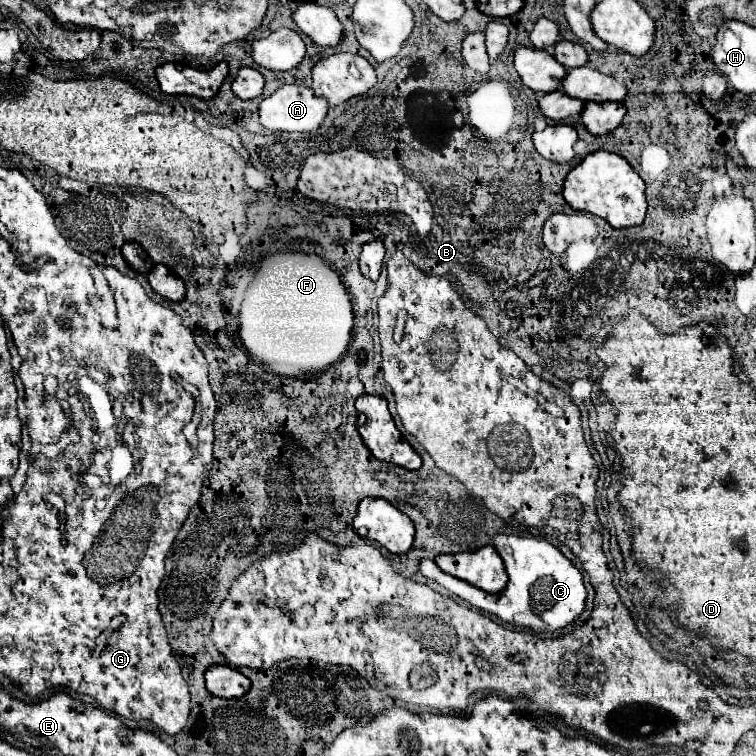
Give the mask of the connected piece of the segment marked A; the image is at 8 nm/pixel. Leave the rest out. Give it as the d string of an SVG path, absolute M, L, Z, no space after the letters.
M283 85L259 105L259 121L271 131L317 131L327 117L327 99L317 97L311 87Z

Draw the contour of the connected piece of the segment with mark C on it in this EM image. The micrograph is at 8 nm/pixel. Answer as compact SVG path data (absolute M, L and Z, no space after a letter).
M497 535L493 539L493 545L501 557L505 557L505 567L509 573L507 587L497 593L489 595L485 591L477 591L477 587L469 587L469 583L461 583L459 579L453 579L451 575L445 575L433 559L421 561L421 573L435 581L437 585L445 587L449 593L457 595L459 599L467 601L471 607L491 613L511 625L523 625L521 615L529 615L531 619L539 619L541 627L549 633L561 631L575 623L581 613L585 611L585 597L587 589L583 585L583 575L579 569L565 557L561 551L551 545L545 539L535 537L517 537L517 535Z

